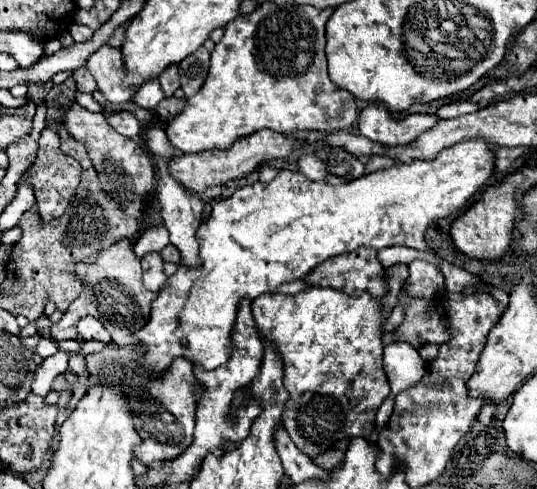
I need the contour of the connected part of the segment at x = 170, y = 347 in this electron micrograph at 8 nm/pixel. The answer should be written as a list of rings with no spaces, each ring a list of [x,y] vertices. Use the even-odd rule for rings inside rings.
[[[474,139],[466,143],[456,143],[440,151],[434,159],[412,161],[392,165],[368,175],[362,175],[354,181],[342,185],[328,185],[320,181],[310,181],[298,171],[280,171],[270,183],[254,183],[242,189],[236,189],[232,197],[212,203],[212,213],[206,223],[198,227],[200,243],[200,269],[188,269],[184,265],[168,279],[166,287],[158,293],[152,303],[152,317],[136,335],[140,343],[136,345],[138,357],[144,357],[144,363],[152,373],[162,373],[172,359],[184,357],[192,363],[202,365],[204,369],[220,367],[228,361],[232,339],[230,329],[236,321],[240,299],[256,299],[260,293],[272,293],[280,285],[304,277],[312,267],[324,263],[330,257],[336,257],[344,251],[354,251],[356,247],[384,249],[392,245],[404,245],[418,251],[430,251],[424,241],[426,227],[442,217],[448,217],[464,209],[492,177],[494,171],[494,153],[490,143],[484,139]],[[186,337],[188,347],[180,341]]]

